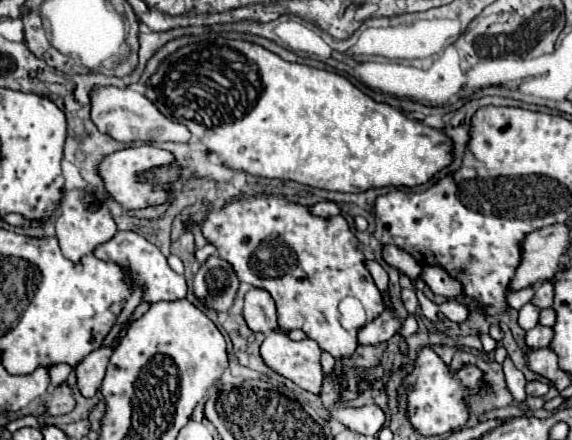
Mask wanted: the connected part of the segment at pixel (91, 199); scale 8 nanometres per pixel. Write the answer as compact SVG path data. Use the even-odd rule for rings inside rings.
M70 190L64 192L64 200L60 206L60 214L54 218L54 226L58 232L58 242L62 248L62 254L72 262L82 262L84 256L94 254L94 250L102 244L106 244L116 234L116 224L102 200L98 200L94 194L84 190Z

